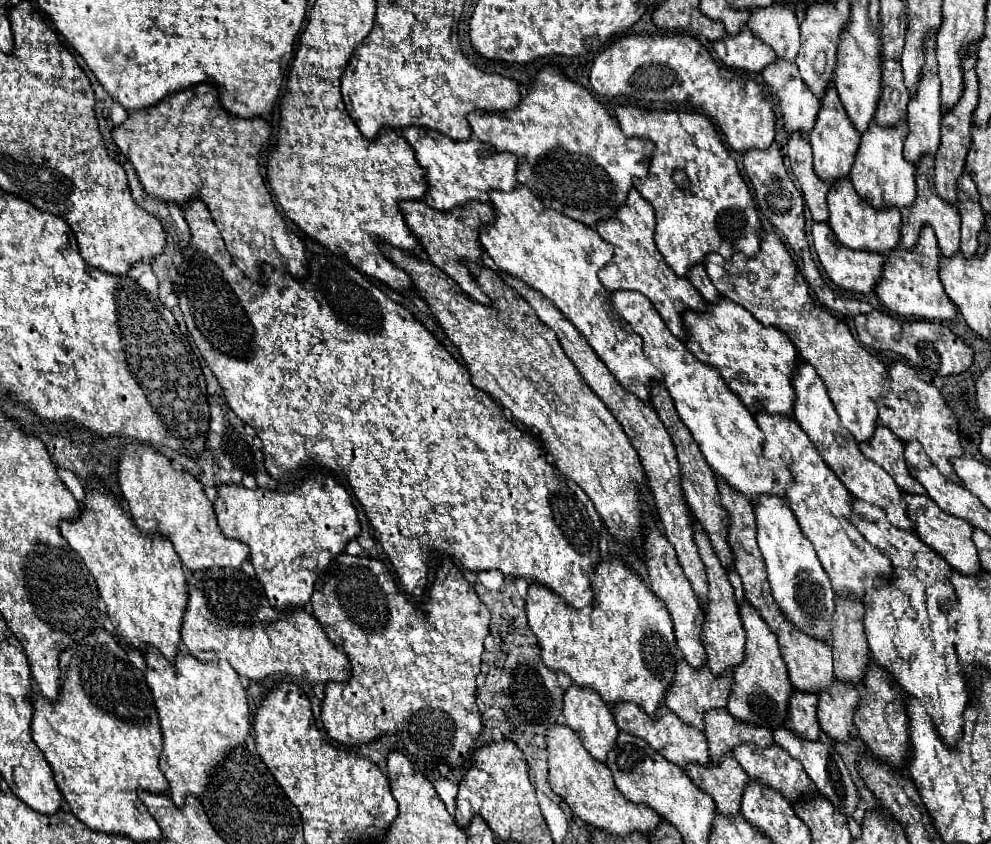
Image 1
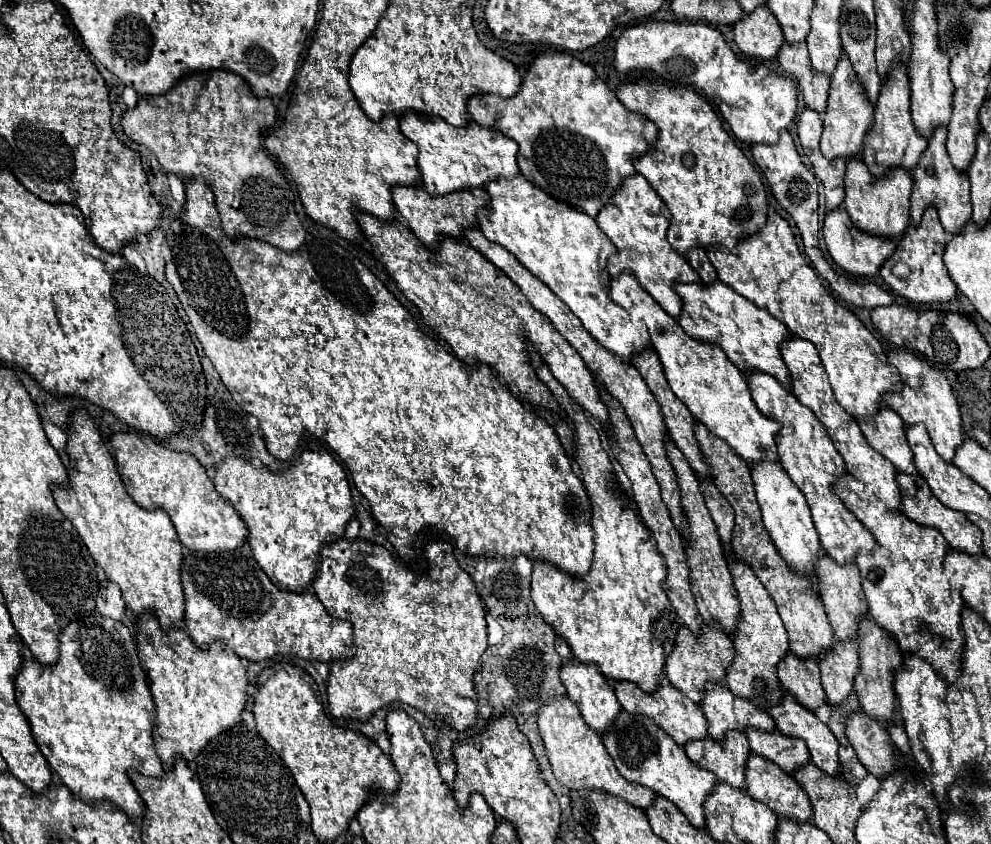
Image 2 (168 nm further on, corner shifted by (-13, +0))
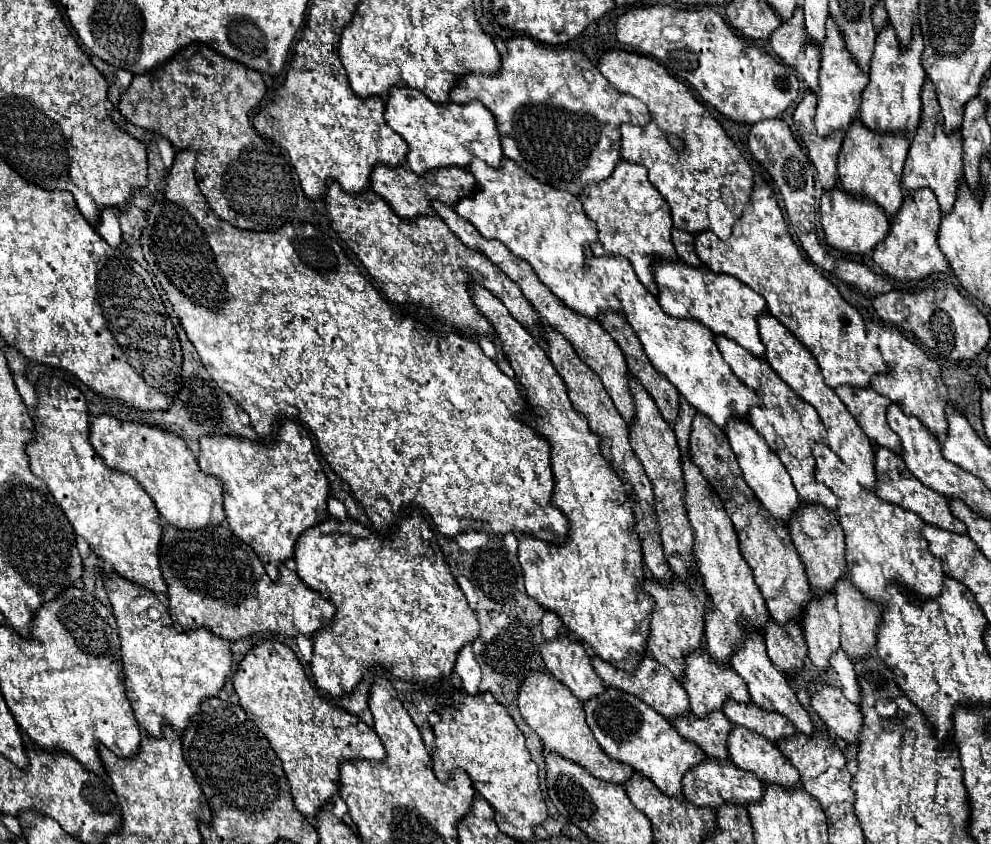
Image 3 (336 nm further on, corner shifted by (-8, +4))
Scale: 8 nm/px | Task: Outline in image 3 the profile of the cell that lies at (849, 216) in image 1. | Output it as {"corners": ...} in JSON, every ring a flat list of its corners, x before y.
{"corners":[[860,120,846,130,842,150,838,156,838,178,844,190,850,194,860,194,874,200,884,208,888,216,894,216,904,200,902,190,902,168,910,148,910,140,902,134,876,134,876,130,868,130]]}

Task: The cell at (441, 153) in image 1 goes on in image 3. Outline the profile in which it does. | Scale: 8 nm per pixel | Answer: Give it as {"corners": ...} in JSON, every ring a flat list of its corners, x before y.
{"corners":[[394,86,388,94,384,120,394,132,398,132,406,140,406,162,416,174,424,174,428,170,444,166,466,168,472,158,480,158,488,166,496,168,500,166,500,160,504,156,494,116,488,108,482,106,482,102,476,100,466,104,434,104,416,88]]}

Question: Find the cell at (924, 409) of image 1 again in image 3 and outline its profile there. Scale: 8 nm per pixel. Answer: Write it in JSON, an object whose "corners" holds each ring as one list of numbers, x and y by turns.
{"corners":[[894,326,880,328,878,348,884,356,888,372,876,374,870,386,882,396,888,396,892,402,900,402,900,406,904,406,904,412,908,416,916,416,920,422,924,422,924,426,928,426,930,432,936,434,938,440,944,440,948,428,948,420,944,414,944,406,948,404,948,392,940,378,938,364,932,358,928,358,928,354,914,340,904,336]]}

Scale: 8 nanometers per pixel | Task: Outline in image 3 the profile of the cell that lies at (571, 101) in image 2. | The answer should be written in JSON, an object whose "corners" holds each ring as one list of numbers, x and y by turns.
{"corners":[[514,36,506,40,506,54,500,56,498,74,466,74,456,78,450,100,456,104,480,100,496,118,504,156,526,168,536,180,568,190,570,194,580,194,588,182,600,182,612,174,620,162,618,126,622,122,638,124,638,114,646,112,644,102,616,92,616,88,584,54,568,48,544,48,528,36]]}

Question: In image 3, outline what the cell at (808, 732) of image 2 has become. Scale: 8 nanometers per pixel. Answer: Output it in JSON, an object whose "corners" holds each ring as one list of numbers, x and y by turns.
{"corners":[[748,626,748,636,746,640,736,648,734,656,730,658,730,666,744,678,746,686,748,686,748,692,750,692,750,698,756,706,764,708,764,710,770,710,770,712,778,712,778,714,784,714,794,726,798,732,804,732,804,734,812,734,814,732,814,724,808,716,808,712,802,708,802,704,798,702,794,690,788,686,786,678,782,672,778,672,768,654,766,654,766,646,764,646,764,638,762,634,754,628,754,626]]}

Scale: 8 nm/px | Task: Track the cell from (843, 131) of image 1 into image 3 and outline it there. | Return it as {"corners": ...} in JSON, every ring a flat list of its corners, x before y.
{"corners":[[832,18,826,22,826,38,820,44,822,50,822,68,820,68,820,88,818,88,818,106,816,106,816,130,820,136,828,136,838,128,848,128,860,110,860,94,868,84,868,74,860,70,856,60,846,48,844,34]]}

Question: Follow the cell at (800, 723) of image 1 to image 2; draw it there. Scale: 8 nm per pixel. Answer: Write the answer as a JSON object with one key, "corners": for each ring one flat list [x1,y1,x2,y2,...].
{"corners":[[789,652,785,660,779,662,779,682,811,712,825,704,825,692,819,682,819,666,815,660,799,660]]}

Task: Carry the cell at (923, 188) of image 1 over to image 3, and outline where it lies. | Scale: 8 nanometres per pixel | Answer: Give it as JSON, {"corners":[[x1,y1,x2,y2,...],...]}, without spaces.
{"corners":[[926,80,922,86,922,120,920,120,920,126,918,126,914,138,912,138,910,150,908,150,908,158,906,158,904,174,902,174,902,184,908,192,924,188,924,186,930,188,936,194,942,212,948,212,954,206,962,174,964,174,964,170,962,170,960,130,956,130,952,134,944,132,944,120,942,120,940,104,936,100,936,92,932,90,932,82]]}

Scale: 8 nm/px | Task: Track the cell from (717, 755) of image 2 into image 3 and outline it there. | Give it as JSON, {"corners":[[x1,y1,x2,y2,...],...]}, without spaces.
{"corners":[[716,710,716,714,708,714,708,718,696,718,694,714,686,714,684,718,674,718,670,724,684,738,696,742,706,756,728,758,726,740,732,730,732,722,728,722,722,710]]}

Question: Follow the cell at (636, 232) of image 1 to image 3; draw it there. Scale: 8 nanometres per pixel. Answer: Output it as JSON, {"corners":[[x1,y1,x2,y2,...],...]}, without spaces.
{"corners":[[620,160,610,178,606,178,604,182,588,184,578,198,588,218,596,224,600,254,618,254,628,258,638,280,652,294,658,294,652,276,652,262,654,258,676,258,676,250,670,238,670,206,662,198,662,194,650,184,646,168,642,164,630,164,626,160]]}

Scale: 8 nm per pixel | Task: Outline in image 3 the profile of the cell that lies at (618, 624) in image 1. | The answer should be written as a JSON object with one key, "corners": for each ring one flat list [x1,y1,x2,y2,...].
{"corners":[[472,284,470,298,474,300,480,314,484,314,488,322,494,326,502,350,512,370,516,372,518,382,526,392,526,404,530,406,532,412,530,414,524,412,520,418,526,424,532,424,534,430,538,430,538,434,544,436,550,444,552,470,554,470,552,502,564,512,570,528,564,544,550,544,544,540,536,540,534,536,528,534,518,538,518,560,522,566,526,592,528,596,538,600,546,610,554,610,562,618,564,626,580,642,586,642,594,654,598,654,600,658,604,658,606,662,610,662,620,670,632,672,640,660,640,654,644,654,646,650,648,622,654,608,654,600,640,588,640,580,644,578,644,566,642,566,640,538,634,530,632,504,628,502,628,492,632,488,628,486,628,482,624,482,618,474,612,472,612,466,600,454,600,438,596,438,596,434,590,432,588,420,572,408,564,380,558,376,550,358,546,356,542,346,534,340,534,336,518,320,514,320,514,316,506,310,506,306,484,286]]}

